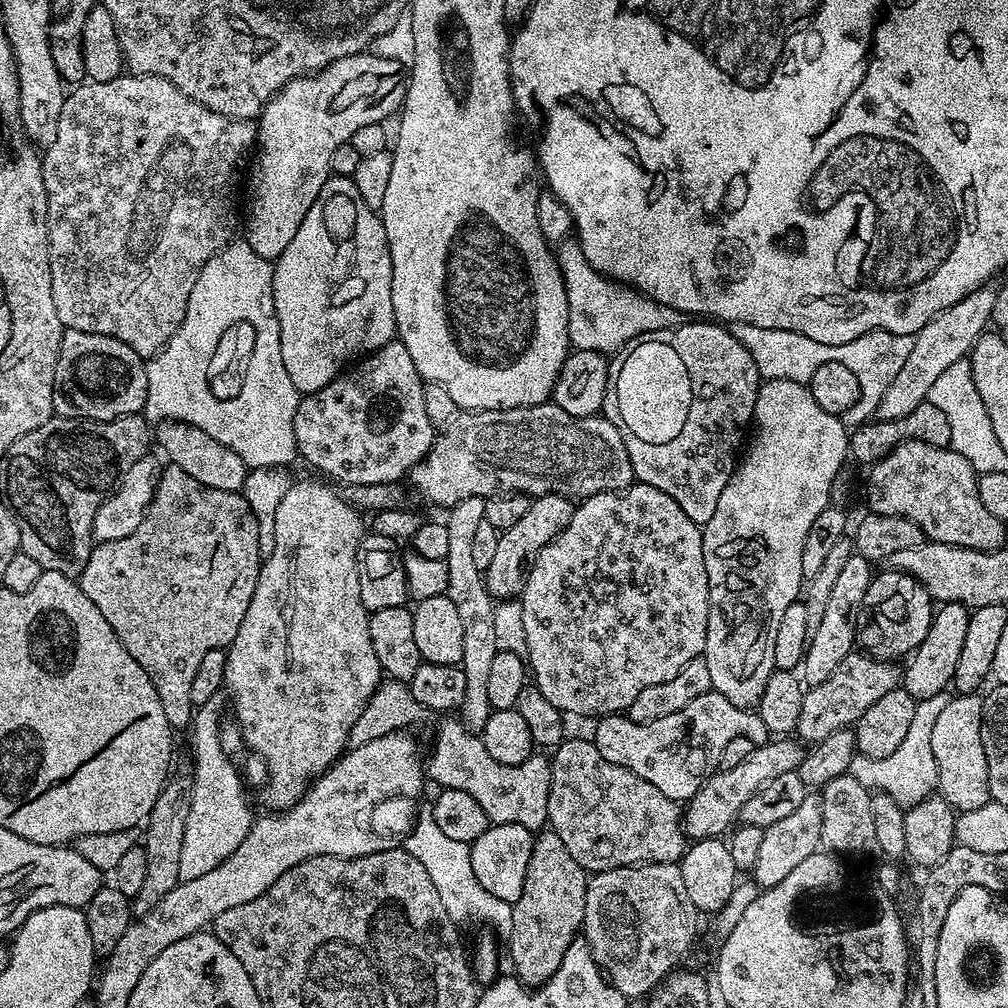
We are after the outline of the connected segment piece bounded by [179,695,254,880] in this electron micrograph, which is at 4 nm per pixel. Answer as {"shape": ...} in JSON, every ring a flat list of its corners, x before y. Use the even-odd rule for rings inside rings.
{"shape":[[223,695,202,702,202,706,194,709,190,733,192,732,192,754,196,758,196,766,192,770,190,814,186,818,186,826,182,834,180,880,202,878,209,870,214,870,238,846,242,846,242,838,251,830,254,823,252,808,248,805,248,796,244,793,245,781,237,761,228,757,222,750,220,725,222,712,226,710]]}

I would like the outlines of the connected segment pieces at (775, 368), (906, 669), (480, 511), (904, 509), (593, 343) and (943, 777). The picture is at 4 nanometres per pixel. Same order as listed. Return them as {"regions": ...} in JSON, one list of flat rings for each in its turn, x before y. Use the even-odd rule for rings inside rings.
{"regions":[[[734,324,731,325,731,332,734,338,738,338,738,342,742,342,742,346,746,346,746,350,750,350,750,358,754,358,754,366,758,366,758,374,764,380,789,380,790,382,798,382,807,385,809,380,814,378,814,370,818,370,818,366,822,366,822,362,842,362,842,366,846,366,854,373,854,378,858,378,860,372,866,372,866,362,870,366,870,358,868,354,872,354,872,342,874,338,886,338,886,332,881,330,878,332,867,332,858,338,854,338,854,342,846,342,842,346,826,346,822,342,814,342,814,338,806,338,806,334,798,334,790,330,774,330,773,328,763,328,762,326,754,326,753,324]],[[940,604,933,611,926,638,922,638,916,651,911,653,907,661,909,664,905,663,902,668,902,686,914,699,931,698,945,691,955,681,958,657,962,655,962,645,966,643,966,629,969,626,970,610,965,604]],[[471,496,447,509,446,512,446,531,450,550,446,561,448,566,446,595,450,598,450,602,454,602,454,607,457,608,462,621,462,662,459,667,463,668,466,674,466,698,461,702,458,712,465,727,477,734,486,726,486,718,493,712,486,698,486,686,490,670,494,666,494,654,497,651,497,635,494,634,496,604,492,595,488,593,484,577,473,557,476,527,484,521,484,502,483,496]],[[907,440,902,442,890,454,883,456,877,464,871,465,868,472,868,508,878,514,898,514,902,518,910,518,910,522,918,522,925,537,933,544,949,544,962,546,970,550,993,552,996,548,1005,547,1005,521,994,518,990,510,982,504,976,481,978,474,950,446,939,448,930,446,921,440]],[[576,237,561,240,555,253,566,286,568,339,577,351,588,349,612,354,619,351,626,341,644,333,676,328,686,322,685,313,594,270]],[[956,694,943,708,942,714,935,721,933,734,930,737,933,746,934,760,937,763,937,782,939,795,957,813,978,810,978,806,990,803,990,774,986,762,984,745,984,696,980,694]]]}

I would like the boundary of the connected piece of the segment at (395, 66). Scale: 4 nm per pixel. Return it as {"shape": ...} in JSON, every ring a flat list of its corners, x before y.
{"shape":[[367,51,359,52,346,58,338,58,333,64,326,65,321,72,313,72,300,76,285,84,281,92,269,100,258,117,258,149,256,169,252,172,252,197,248,200,248,233,246,239,249,246,262,258,275,261,290,246,294,234,298,234,298,226,302,226,302,218,306,218,306,210,314,206,314,198,322,190,324,181,328,179,332,167,330,154,338,150,338,146,349,143,354,130,362,126,379,124,387,121,387,116,403,105,406,91,405,81,400,80,400,64,396,60,387,60,384,56,368,56]]}

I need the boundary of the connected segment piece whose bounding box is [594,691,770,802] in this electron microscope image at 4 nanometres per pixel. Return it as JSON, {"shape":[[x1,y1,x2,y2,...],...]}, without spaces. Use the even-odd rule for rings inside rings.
{"shape":[[713,691,663,714,665,716,645,724,631,720,628,714,599,717,595,721,594,743,606,762,638,774,638,778,650,782,650,786,658,786,662,794,673,798,681,796,684,802,698,794,709,776,720,768,722,754,733,738,750,738,753,746,766,744,770,739,759,711,734,706,734,702]]}

